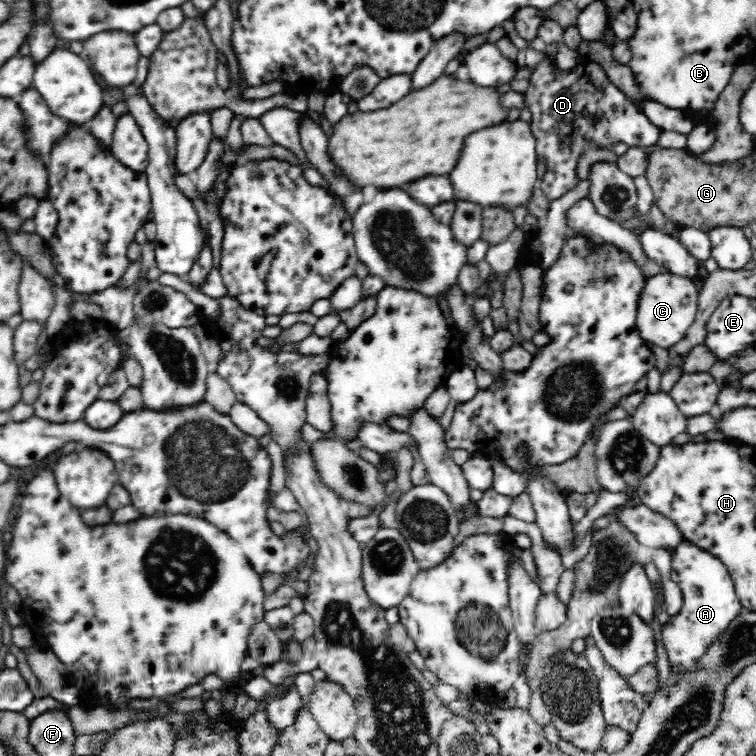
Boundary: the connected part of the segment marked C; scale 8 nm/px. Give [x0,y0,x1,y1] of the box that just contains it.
[636,272,700,348]

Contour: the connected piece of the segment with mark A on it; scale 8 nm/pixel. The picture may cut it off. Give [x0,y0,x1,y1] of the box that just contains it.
[662,543,743,674]

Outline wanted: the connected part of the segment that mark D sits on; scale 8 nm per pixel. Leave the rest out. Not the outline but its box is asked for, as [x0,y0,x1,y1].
[524,56,663,200]

